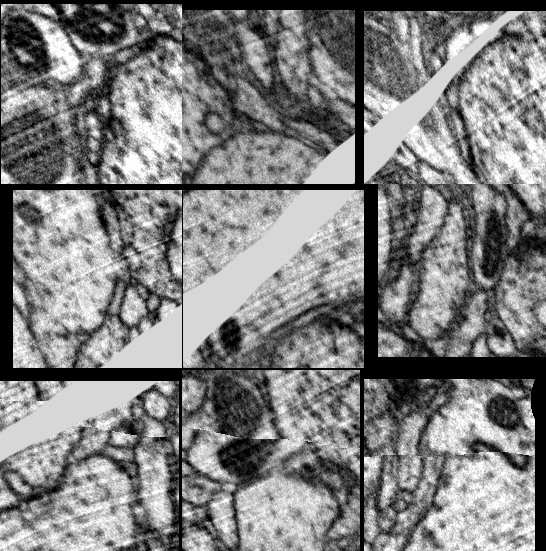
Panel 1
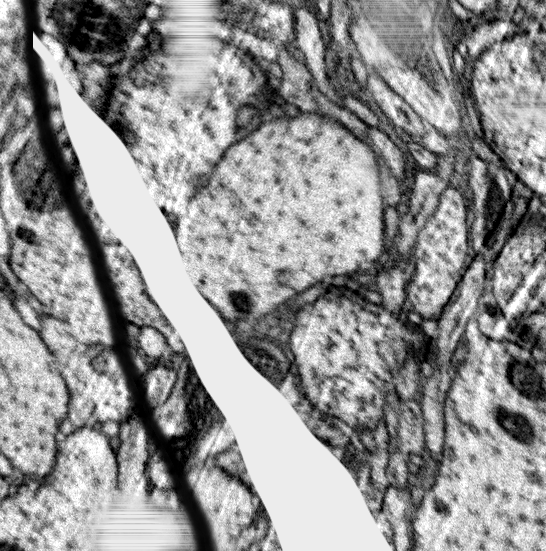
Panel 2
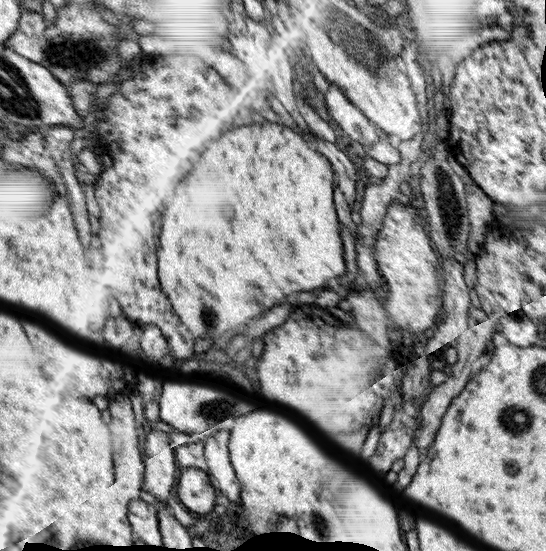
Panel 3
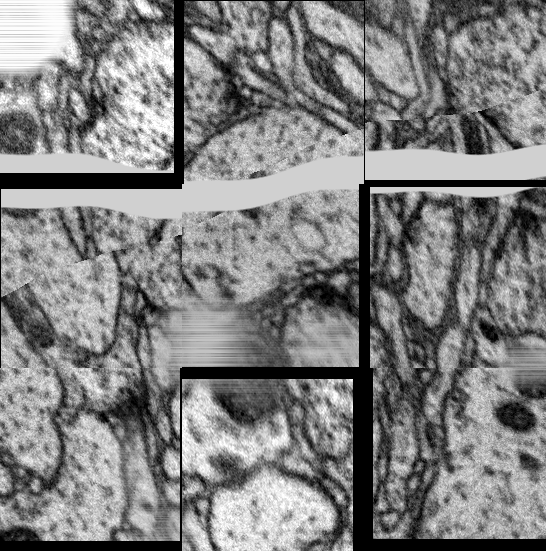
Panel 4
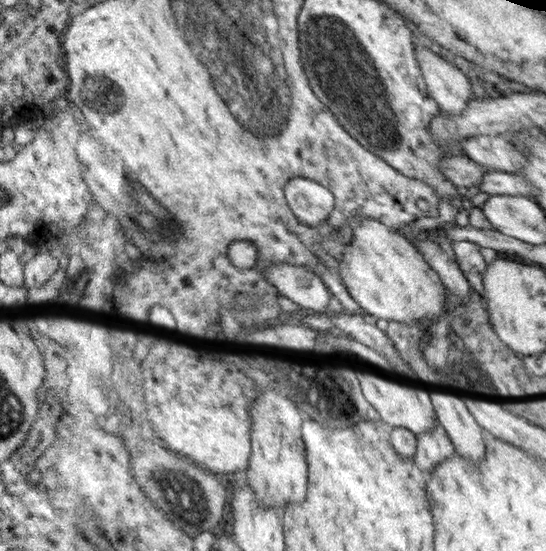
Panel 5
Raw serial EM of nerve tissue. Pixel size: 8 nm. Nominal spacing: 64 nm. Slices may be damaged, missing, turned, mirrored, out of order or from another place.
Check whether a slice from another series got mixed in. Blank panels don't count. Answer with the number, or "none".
5

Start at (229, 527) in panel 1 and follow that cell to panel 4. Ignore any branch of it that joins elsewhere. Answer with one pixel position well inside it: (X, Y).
(198, 512)

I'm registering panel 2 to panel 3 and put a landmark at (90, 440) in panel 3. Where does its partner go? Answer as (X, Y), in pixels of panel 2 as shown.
(93, 460)

